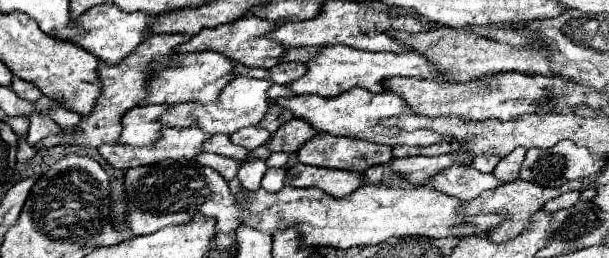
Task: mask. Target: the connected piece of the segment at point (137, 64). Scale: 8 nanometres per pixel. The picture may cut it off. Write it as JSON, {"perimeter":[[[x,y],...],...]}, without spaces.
{"perimeter":[[[156,34],[152,38],[146,38],[138,46],[138,50],[134,50],[122,62],[110,64],[110,66],[106,62],[100,62],[98,64],[98,78],[102,82],[102,92],[100,92],[100,96],[96,100],[96,108],[88,116],[82,116],[80,122],[74,128],[64,128],[60,134],[42,138],[34,148],[40,150],[40,148],[52,148],[52,146],[60,146],[60,144],[74,144],[74,146],[92,146],[92,148],[98,148],[102,144],[114,144],[118,140],[120,132],[122,132],[122,126],[120,126],[122,114],[126,110],[138,106],[140,100],[146,96],[146,82],[144,82],[144,78],[148,76],[146,66],[158,54],[162,54],[162,56],[172,54],[174,48],[178,44],[184,44],[186,40],[188,40],[188,36],[184,36],[184,34]]]}

